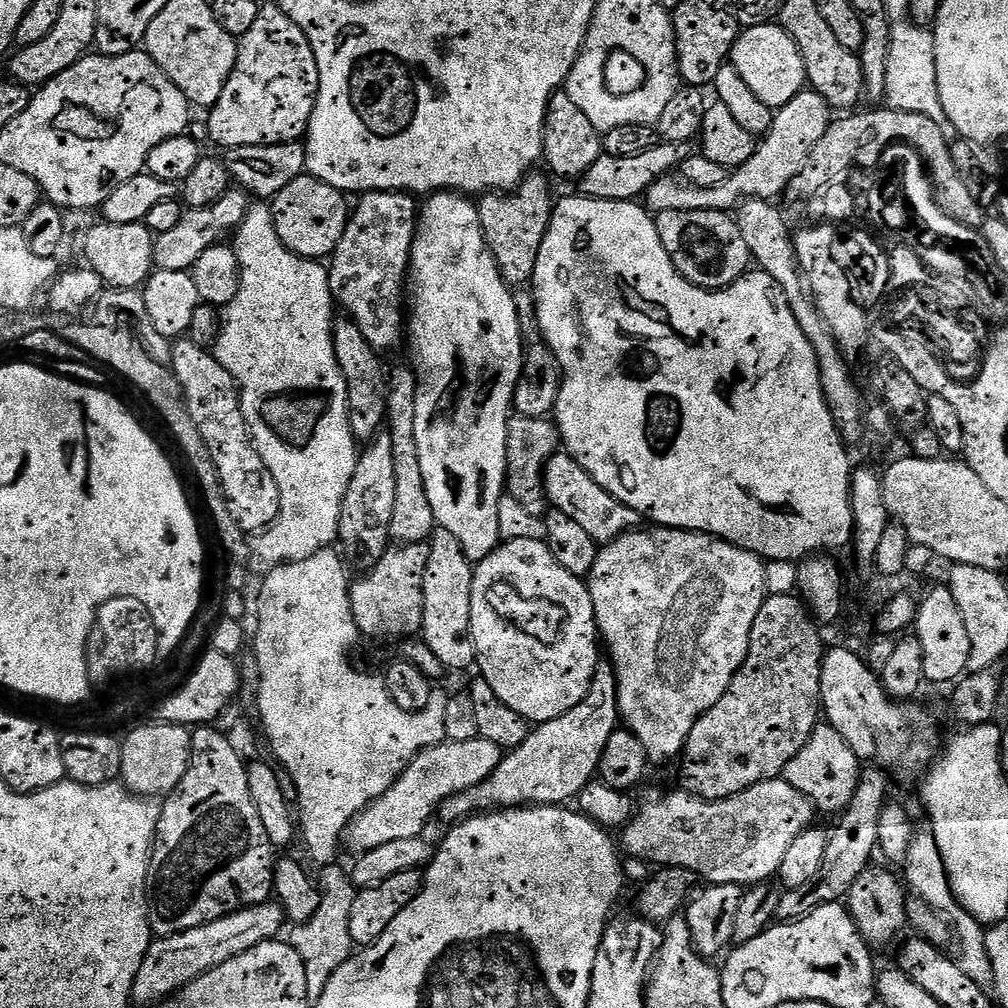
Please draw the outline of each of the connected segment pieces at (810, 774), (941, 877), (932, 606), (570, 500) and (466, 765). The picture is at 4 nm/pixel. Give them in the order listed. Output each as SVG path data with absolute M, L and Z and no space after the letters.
M827 722L817 723L812 731L812 737L790 758L790 762L784 767L783 780L794 790L798 790L812 801L817 809L824 812L843 813L848 804L854 798L854 790L858 790L862 761L859 756L850 750L850 742L834 730L834 726Z
M931 838L913 839L912 849L908 851L908 857L904 859L902 865L902 876L915 899L929 904L932 909L950 921L951 927L954 929L954 944L955 940L957 944L955 955L958 957L962 974L966 974L966 978L970 978L970 982L974 982L977 988L991 989L994 985L994 970L988 961L988 951L984 941L985 929L961 904L957 904L948 881L944 859L935 840Z
M932 588L928 592L928 597L919 601L914 621L914 635L922 646L924 678L929 685L955 685L968 672L970 634L966 634L966 622L962 622L962 610L958 610L958 602L954 602L951 588Z
M557 451L544 464L542 492L555 511L566 514L566 518L574 518L574 522L578 522L578 526L582 526L582 530L586 530L586 534L594 538L597 546L618 539L623 532L631 532L641 527L640 513L614 498L614 494L610 494L602 486L598 486L592 475L576 459L569 456L567 451Z
M483 738L470 742L448 740L432 748L422 749L394 786L386 790L386 794L382 794L374 803L357 812L348 823L346 840L348 839L349 846L356 854L363 854L378 846L386 846L386 842L394 842L394 838L424 836L424 827L431 816L437 815L440 803L490 778L490 774L494 774L494 770L500 765L501 755L502 750L497 744Z

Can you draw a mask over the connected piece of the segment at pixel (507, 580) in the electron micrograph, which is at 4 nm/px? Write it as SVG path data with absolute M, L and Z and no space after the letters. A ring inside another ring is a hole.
M520 534L514 540L504 540L486 559L475 565L472 574L472 638L476 645L478 669L488 688L499 703L510 706L533 725L545 724L578 706L586 698L588 687L601 663L602 644L596 630L594 602L587 583L570 574L554 558L543 539L531 540L531 535ZM548 594L546 618L536 620L536 602L526 596Z

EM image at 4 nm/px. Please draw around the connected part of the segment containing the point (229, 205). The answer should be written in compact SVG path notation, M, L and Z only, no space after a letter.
M229 190L218 202L209 204L207 208L193 208L185 211L182 222L171 230L159 233L154 240L154 264L161 272L178 270L188 272L193 269L198 258L207 248L219 245L224 235L235 233L240 223L246 218L250 207L249 193L243 190Z

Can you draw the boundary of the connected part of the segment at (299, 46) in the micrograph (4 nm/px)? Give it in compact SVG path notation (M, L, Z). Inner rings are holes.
M265 3L254 16L250 30L239 37L234 70L222 90L222 98L218 98L216 105L207 113L208 136L223 150L303 141L316 109L319 89L318 62L306 34L291 18L285 16L279 3Z

